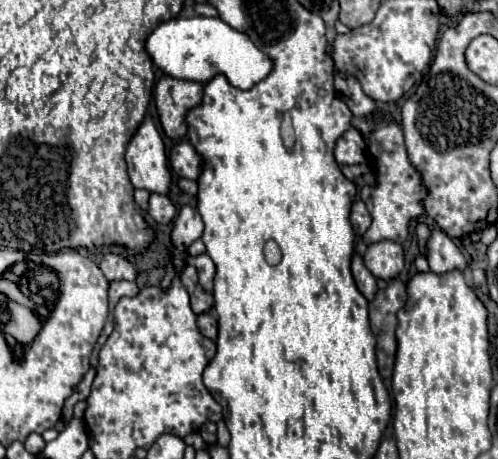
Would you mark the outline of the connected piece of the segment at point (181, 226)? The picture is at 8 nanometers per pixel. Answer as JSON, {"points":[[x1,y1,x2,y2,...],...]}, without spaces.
{"points":[[184,204,176,216,174,230,172,230,172,242,178,250,186,250,194,240,198,240,204,232,204,222,196,208]]}

